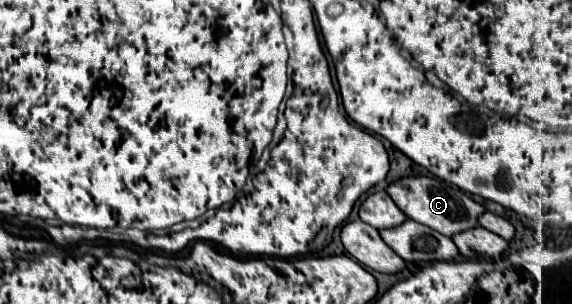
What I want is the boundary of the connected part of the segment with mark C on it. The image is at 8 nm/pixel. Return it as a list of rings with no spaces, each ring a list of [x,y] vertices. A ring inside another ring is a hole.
[[[409,176],[403,178],[387,188],[387,194],[393,198],[393,202],[415,222],[421,222],[445,236],[455,236],[459,232],[471,230],[477,226],[477,218],[485,212],[485,208],[475,202],[471,196],[467,196],[457,186],[443,182],[439,178],[429,176]]]

